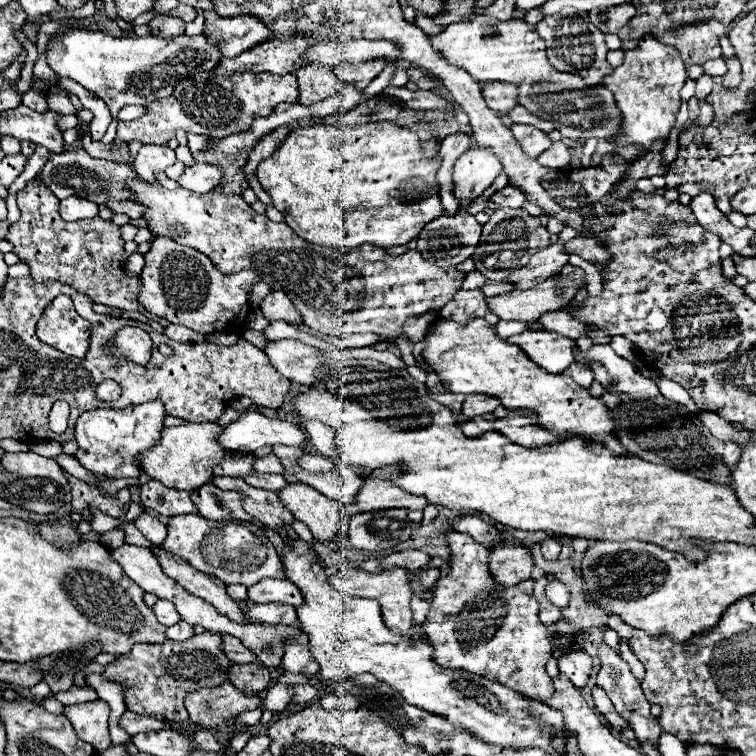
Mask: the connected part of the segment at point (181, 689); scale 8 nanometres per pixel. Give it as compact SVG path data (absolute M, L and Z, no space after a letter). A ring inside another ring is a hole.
M203 632L185 642L165 640L163 644L135 644L129 654L119 656L115 662L111 662L105 668L103 676L125 686L127 710L179 724L189 718L183 704L185 696L193 690L227 682L229 664L231 662L221 650L221 634Z

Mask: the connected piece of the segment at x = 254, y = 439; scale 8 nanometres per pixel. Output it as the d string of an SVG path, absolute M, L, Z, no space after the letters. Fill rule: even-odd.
M245 412L237 420L229 422L217 442L231 452L255 452L261 446L299 446L305 448L305 434L291 422L285 420L269 420L259 412Z

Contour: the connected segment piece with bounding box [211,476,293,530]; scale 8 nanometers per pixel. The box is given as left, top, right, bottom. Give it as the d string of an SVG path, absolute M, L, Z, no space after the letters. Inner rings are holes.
M213 476L211 482L219 490L237 490L241 494L245 512L251 514L257 522L273 530L281 530L283 524L293 522L293 516L289 514L289 510L281 504L279 496L271 490L253 488L245 484L243 478L231 478L231 476Z

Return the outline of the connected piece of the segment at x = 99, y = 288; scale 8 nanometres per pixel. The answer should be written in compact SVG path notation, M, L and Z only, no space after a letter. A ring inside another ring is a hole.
M31 180L17 194L17 206L21 210L21 218L9 226L7 240L13 244L13 252L19 260L29 266L29 276L35 282L59 280L61 284L73 286L77 292L89 296L97 304L145 312L145 308L137 302L137 290L141 288L139 278L129 278L125 274L127 254L123 250L125 242L119 226L99 216L65 222L59 216L59 200L45 184L41 184L41 180Z

